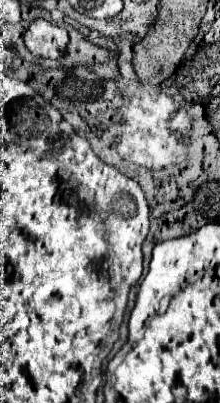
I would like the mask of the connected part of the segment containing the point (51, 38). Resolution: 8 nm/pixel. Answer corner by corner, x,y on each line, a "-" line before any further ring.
36,19
26,29
24,41
26,41
26,47
34,55
58,59
58,57
62,57
62,53
66,53
68,31
64,27
58,27
50,21
46,21
46,19

